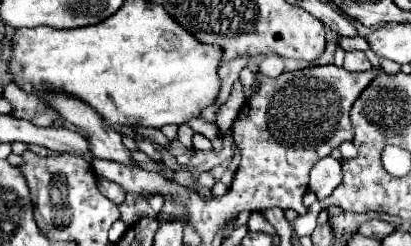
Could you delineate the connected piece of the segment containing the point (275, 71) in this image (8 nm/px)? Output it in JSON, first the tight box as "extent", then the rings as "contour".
{"extent":[259,55,285,77],"contour":[[[279,55],[265,57],[265,61],[259,67],[259,73],[269,75],[269,77],[279,77],[283,71],[285,71],[285,63],[283,63],[283,57],[279,57]]]}

